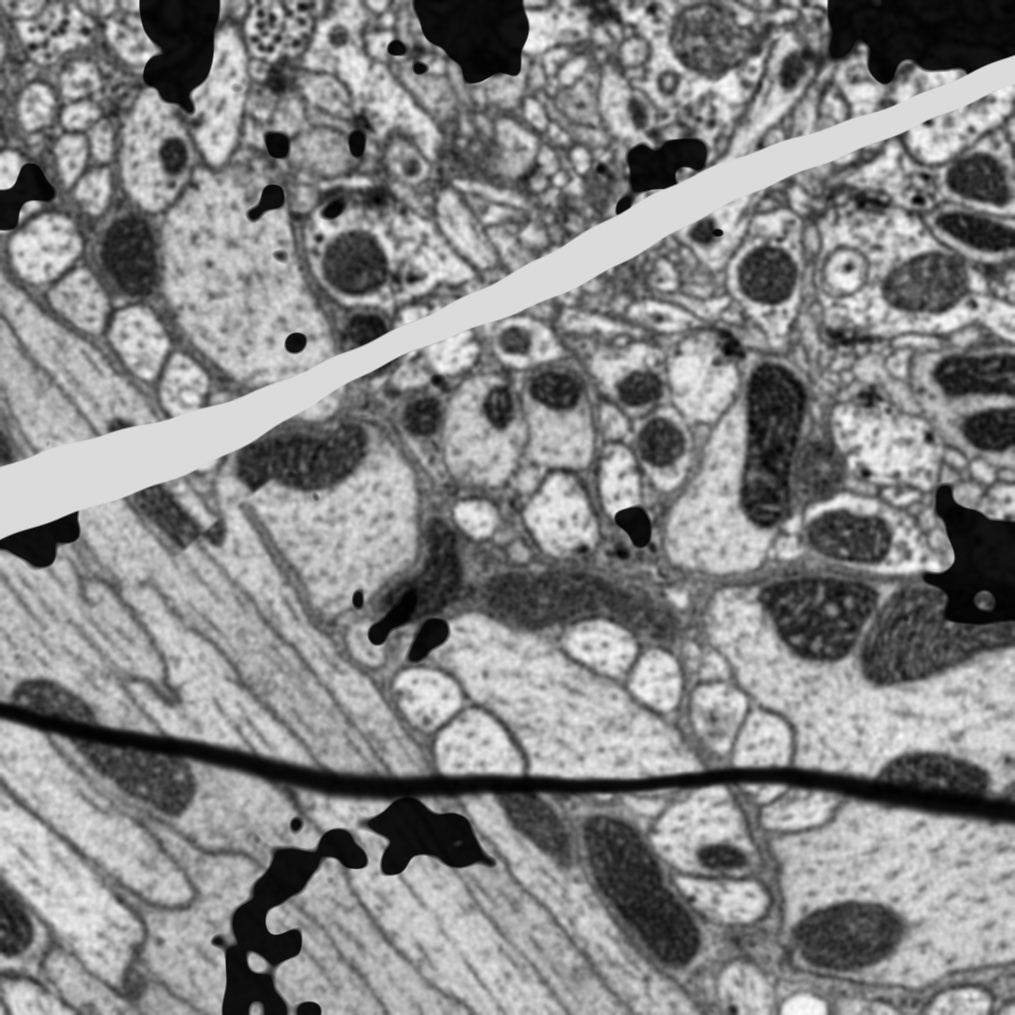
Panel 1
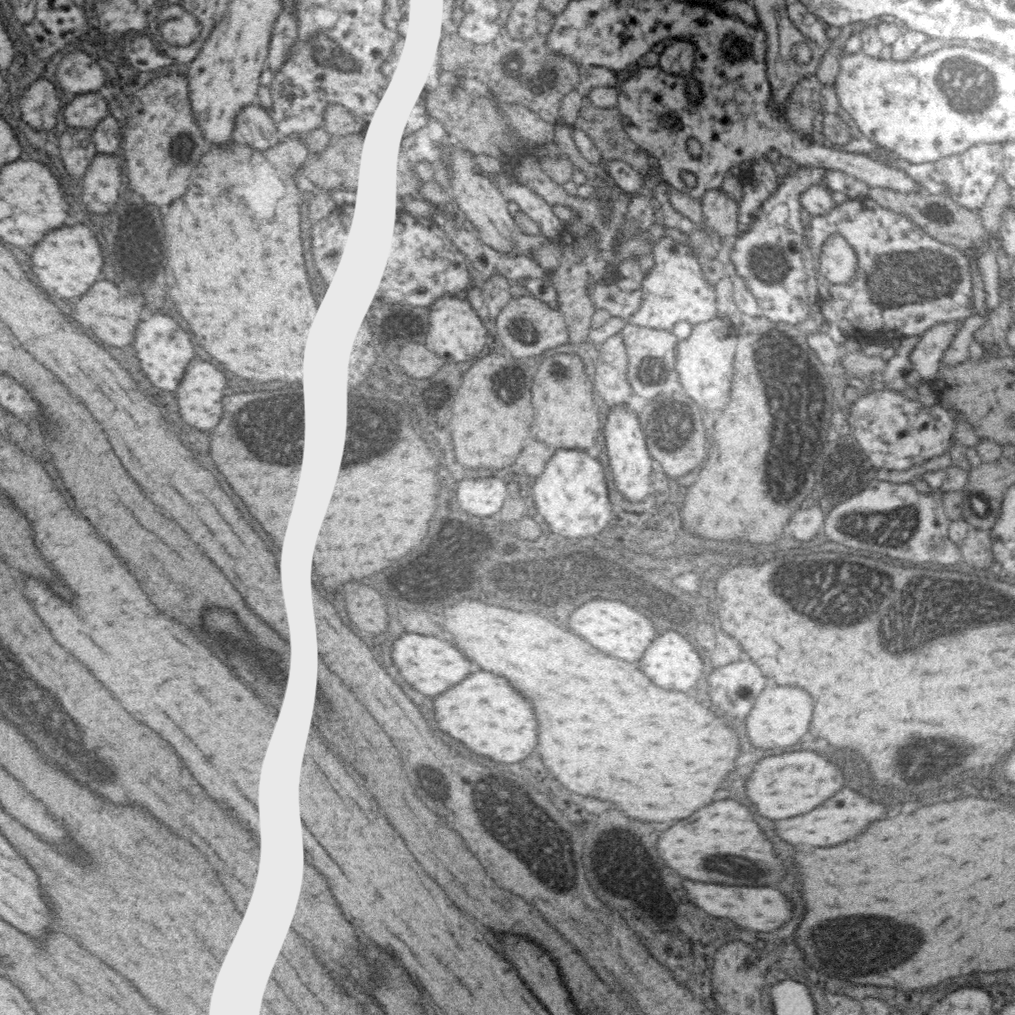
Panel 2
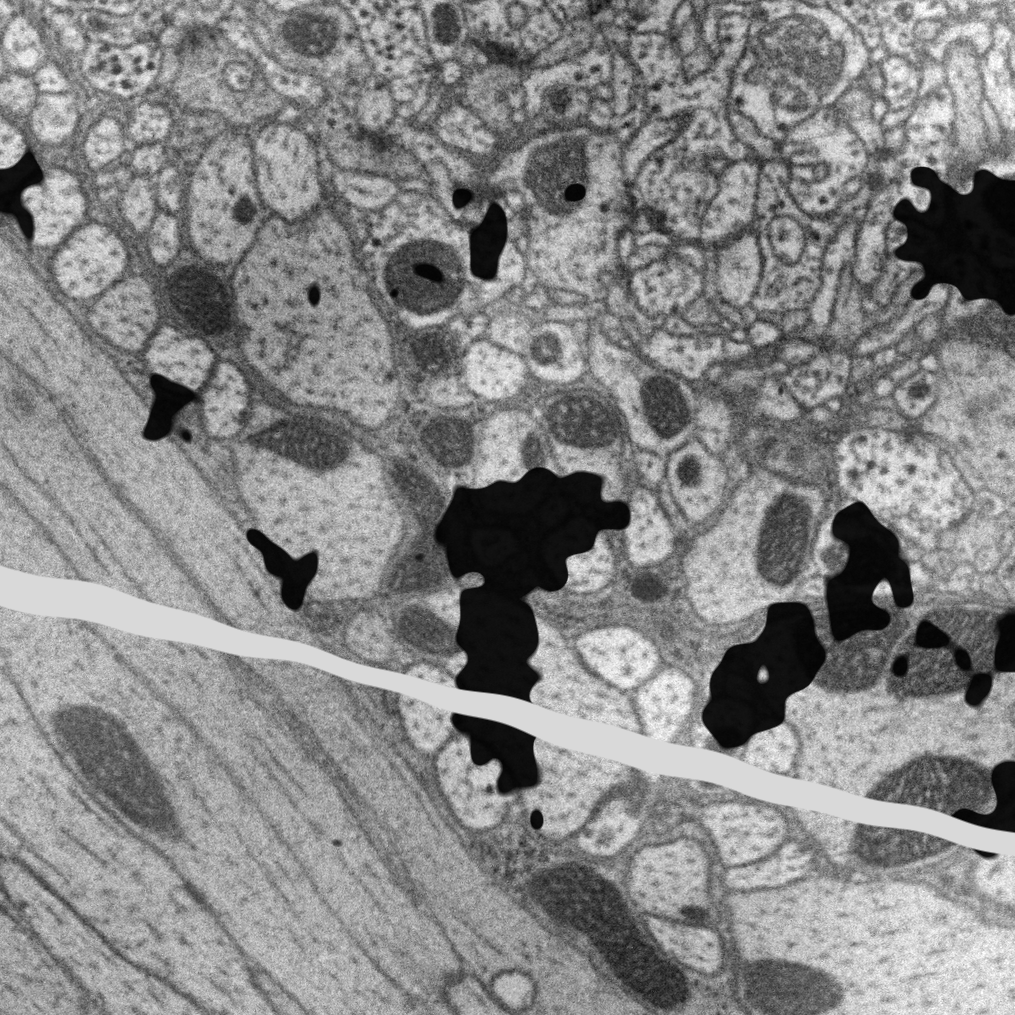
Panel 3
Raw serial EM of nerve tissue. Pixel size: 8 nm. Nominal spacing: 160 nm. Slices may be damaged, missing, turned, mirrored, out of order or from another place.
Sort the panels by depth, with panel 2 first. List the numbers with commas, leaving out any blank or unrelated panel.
2, 1, 3

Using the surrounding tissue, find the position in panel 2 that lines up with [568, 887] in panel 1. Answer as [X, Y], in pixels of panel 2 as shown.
[562, 896]

